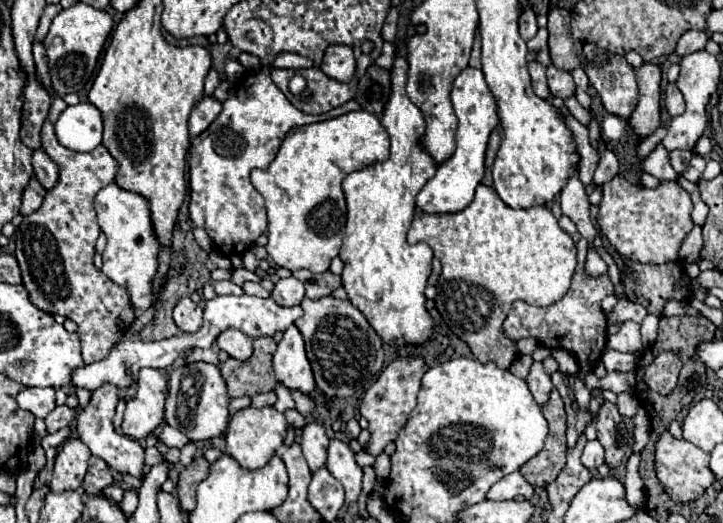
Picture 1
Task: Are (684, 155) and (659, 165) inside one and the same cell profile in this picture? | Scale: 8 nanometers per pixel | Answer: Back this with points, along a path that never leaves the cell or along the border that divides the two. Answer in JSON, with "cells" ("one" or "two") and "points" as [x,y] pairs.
{"cells":"two","points":[[668,151],[669,164],[673,166],[675,172],[677,172],[678,175]]}

